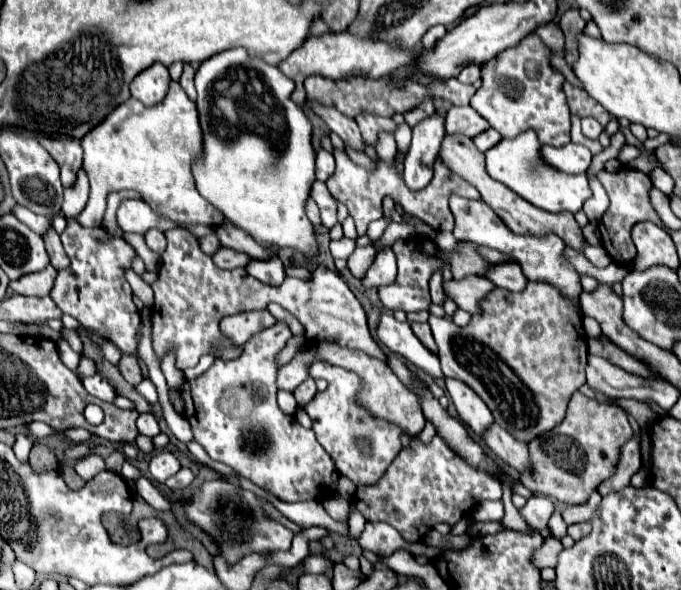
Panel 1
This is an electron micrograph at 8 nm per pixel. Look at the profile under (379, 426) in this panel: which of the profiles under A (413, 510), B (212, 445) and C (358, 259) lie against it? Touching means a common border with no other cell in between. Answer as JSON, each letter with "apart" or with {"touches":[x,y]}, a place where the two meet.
{"A":{"touches":[383,474]},"B":{"touches":[326,451]},"C":"apart"}

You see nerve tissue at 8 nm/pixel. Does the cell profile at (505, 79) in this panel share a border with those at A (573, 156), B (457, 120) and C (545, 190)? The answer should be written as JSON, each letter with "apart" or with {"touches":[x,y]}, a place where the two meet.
{"A":{"touches":[554,145]},"B":{"touches":[480,115]},"C":{"touches":[522,133]}}

